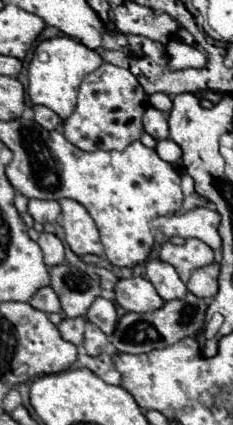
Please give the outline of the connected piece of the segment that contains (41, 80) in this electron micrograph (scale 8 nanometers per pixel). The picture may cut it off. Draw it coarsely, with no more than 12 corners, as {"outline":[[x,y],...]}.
{"outline":[[62,36],[36,46],[28,65],[32,104],[66,120],[96,50]]}

